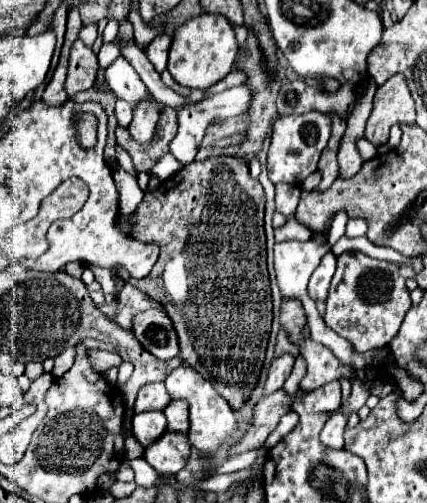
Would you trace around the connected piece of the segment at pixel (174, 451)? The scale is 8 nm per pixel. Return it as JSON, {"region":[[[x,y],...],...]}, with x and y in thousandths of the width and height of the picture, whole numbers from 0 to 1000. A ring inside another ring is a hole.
{"region":[[[386,857],[363,881],[340,893],[340,917],[372,940],[419,940],[443,913],[447,885],[433,861]]]}

